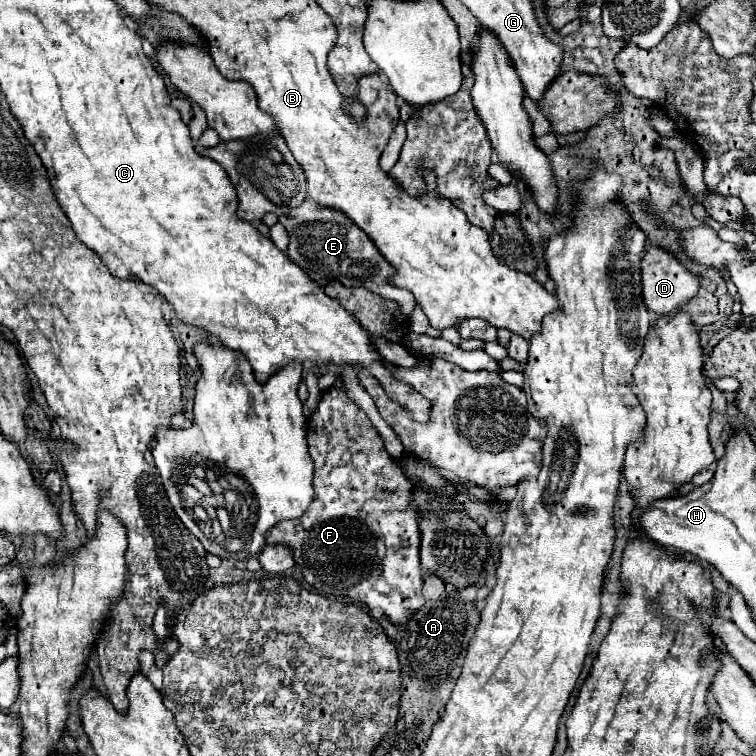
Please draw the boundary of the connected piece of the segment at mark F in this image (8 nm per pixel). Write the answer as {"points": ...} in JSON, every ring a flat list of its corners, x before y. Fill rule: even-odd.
{"points":[[333,386,327,392,323,392,317,410,309,416,307,442,309,442,309,454,311,454,311,458,315,462,315,498,313,498,311,506,307,508,307,512,301,518,297,518,297,520,281,520,279,524,275,524,275,528,271,528,271,532,267,532,267,544,275,544,277,542,277,544,287,544,289,548,293,548,295,550,295,562,301,566,305,582,315,592,319,592,323,596,337,596,337,598,339,596,341,598,347,596,351,600,359,600,359,602,367,604,371,610,373,608,381,608,393,624,407,622,409,616,413,612,417,612,423,606,423,602,425,602,425,598,421,594,423,576,421,576,421,562,419,562,419,524,417,524,417,512,409,506,409,490,411,490,409,488,409,480,403,480,399,464,385,452,383,440,375,432,375,428,373,428,371,420,367,418,367,414,353,400,349,400,345,390,339,388,339,386]]}

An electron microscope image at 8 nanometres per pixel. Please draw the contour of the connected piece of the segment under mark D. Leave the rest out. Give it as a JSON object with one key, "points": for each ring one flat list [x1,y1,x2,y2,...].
{"points":[[653,244,645,252,641,262,641,286,647,308,655,314,669,314,679,310,687,300,691,300,697,294,701,286,701,276,689,272,673,252,667,252,667,248]]}

